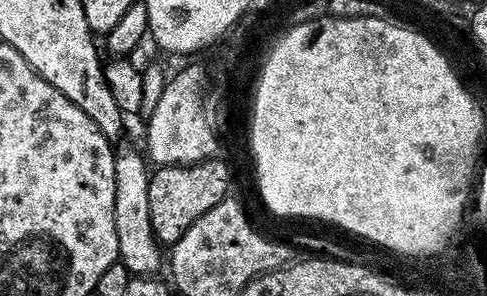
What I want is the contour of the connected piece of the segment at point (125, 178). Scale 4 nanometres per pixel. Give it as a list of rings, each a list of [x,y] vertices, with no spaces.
[[[119,148],[116,155],[115,224],[120,246],[118,259],[133,275],[150,275],[158,271],[160,264],[162,267],[163,252],[151,230],[150,203],[147,195],[150,177],[148,163],[144,155],[139,150],[138,152],[129,148]]]

